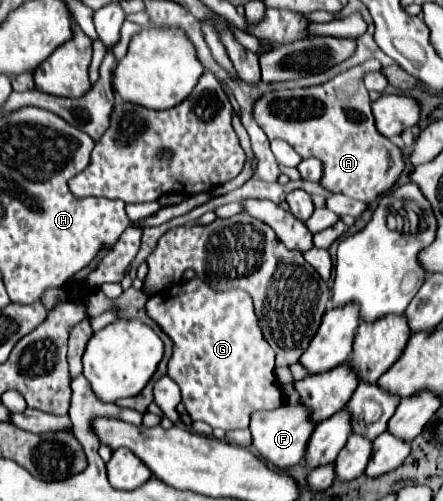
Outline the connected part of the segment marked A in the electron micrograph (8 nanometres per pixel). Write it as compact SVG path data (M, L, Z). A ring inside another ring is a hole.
M369 59L323 85L267 91L253 103L253 119L271 141L283 139L303 159L315 157L325 163L323 185L329 191L373 203L395 185L405 167L401 151L387 137L381 137L373 125L371 101L363 85L363 75L379 69L381 63Z

